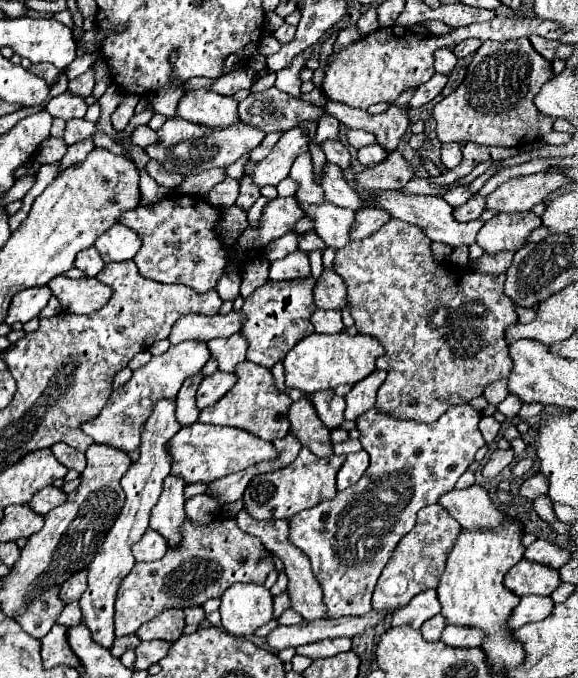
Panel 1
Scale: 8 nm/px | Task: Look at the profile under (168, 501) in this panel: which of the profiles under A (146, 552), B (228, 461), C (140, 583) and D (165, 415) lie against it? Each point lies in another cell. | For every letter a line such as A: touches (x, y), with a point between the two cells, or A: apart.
A: touches (161, 534)
B: touches (178, 477)
C: touches (181, 535)
D: touches (157, 501)

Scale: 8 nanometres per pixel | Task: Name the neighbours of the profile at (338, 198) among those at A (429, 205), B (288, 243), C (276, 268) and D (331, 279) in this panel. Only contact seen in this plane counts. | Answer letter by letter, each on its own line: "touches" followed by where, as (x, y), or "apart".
A: touches (350, 186)
B: apart
C: apart
D: apart

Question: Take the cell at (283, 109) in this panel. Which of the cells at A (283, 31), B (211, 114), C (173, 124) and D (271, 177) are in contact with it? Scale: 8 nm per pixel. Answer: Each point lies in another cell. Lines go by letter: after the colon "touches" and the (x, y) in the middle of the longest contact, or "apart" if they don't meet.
A: apart
B: touches (237, 113)
C: touches (253, 126)
D: touches (289, 129)

